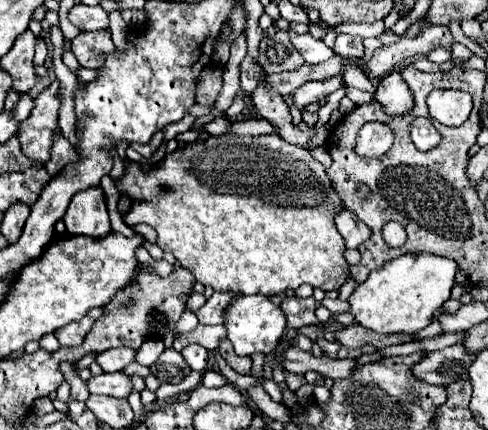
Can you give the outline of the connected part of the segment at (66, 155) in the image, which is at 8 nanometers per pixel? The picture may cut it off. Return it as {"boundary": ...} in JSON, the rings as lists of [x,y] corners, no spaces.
{"boundary":[[[57,132],[57,138],[55,138],[55,144],[51,148],[51,160],[45,164],[45,170],[51,174],[51,176],[57,176],[65,170],[65,166],[69,164],[75,164],[79,160],[77,152],[73,150],[73,146],[61,136],[61,132]]]}

